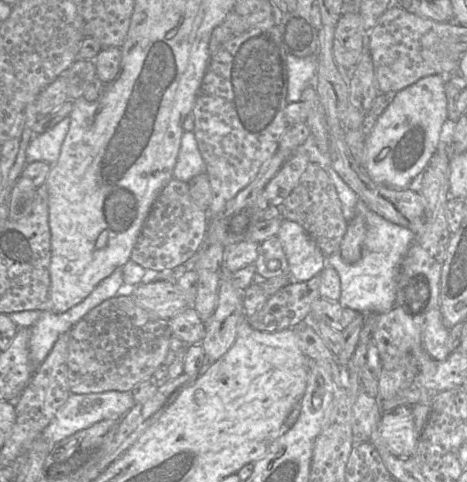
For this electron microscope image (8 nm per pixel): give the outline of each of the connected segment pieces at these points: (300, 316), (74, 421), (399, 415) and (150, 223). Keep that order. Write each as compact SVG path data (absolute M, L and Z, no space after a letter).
M315 275L305 282L291 282L269 297L254 315L247 316L252 328L277 332L297 326L311 312L311 305L321 297L321 279Z
M105 391L102 393L73 394L58 409L53 419L42 431L41 436L55 445L63 439L86 429L93 424L106 419L121 419L130 409L135 406L131 391Z
M400 406L382 414L380 435L390 451L401 459L412 458L420 437L412 406Z
M172 178L153 203L130 259L146 270L173 270L186 266L202 246L207 227L208 214L193 201L188 183Z

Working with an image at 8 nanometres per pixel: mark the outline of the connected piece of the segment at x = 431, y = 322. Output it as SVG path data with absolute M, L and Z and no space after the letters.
M440 309L429 311L422 328L421 340L424 349L436 363L446 360L450 355L448 336L449 330L442 323Z

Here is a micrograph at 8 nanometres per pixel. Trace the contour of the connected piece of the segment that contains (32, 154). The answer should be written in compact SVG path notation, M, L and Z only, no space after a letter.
M67 116L49 131L33 136L26 150L26 163L42 161L53 165L59 158L69 124L70 118Z

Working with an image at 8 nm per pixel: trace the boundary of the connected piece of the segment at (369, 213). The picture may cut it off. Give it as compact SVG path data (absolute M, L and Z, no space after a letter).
M361 199L357 202L356 214L364 215L366 218L366 235L361 259L354 264L348 264L342 259L340 252L335 252L326 257L326 265L333 267L339 274L340 305L360 313L385 314L395 306L400 265L415 239L415 234L408 228L383 219Z

